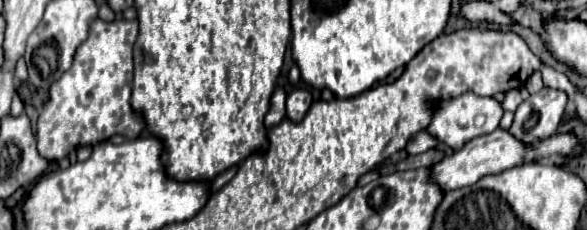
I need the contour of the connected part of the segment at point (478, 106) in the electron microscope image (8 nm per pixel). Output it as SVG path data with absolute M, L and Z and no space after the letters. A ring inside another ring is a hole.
M465 93L457 99L451 99L451 101L441 101L433 113L433 121L431 125L427 127L427 131L431 135L435 135L441 143L453 147L453 149L461 149L461 145L465 145L467 141L471 141L473 137L479 137L479 135L485 135L485 133L491 133L499 127L499 121L503 117L503 107L499 101L495 101L493 97L479 97L475 93ZM477 115L485 115L487 121L483 127L477 127L475 125L475 117Z

